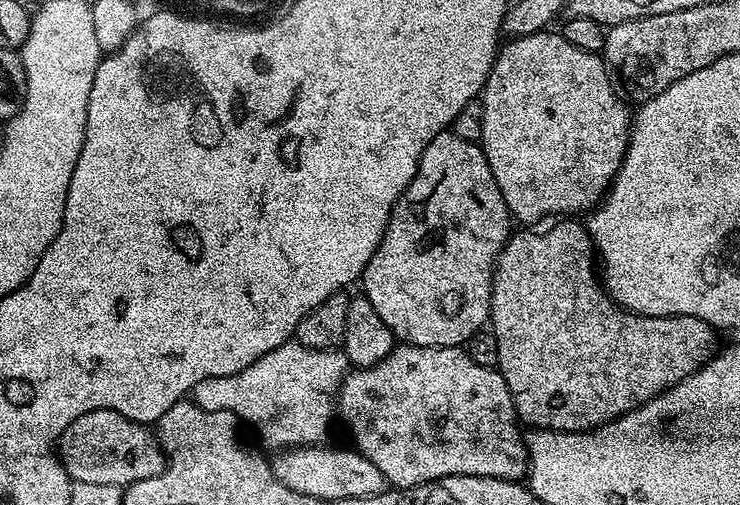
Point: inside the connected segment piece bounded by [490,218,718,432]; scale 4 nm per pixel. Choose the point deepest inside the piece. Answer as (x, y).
(573, 359)

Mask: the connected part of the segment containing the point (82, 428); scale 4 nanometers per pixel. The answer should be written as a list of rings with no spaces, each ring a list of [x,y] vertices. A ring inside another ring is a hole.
[[[99,408],[93,412],[82,414],[66,426],[58,441],[58,459],[66,470],[69,481],[81,484],[94,482],[98,486],[114,486],[120,488],[134,482],[142,482],[146,478],[154,478],[164,470],[166,457],[151,427],[135,424],[124,417],[123,412]]]

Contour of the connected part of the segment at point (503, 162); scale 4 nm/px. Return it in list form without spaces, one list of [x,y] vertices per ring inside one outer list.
[[[543,30],[536,33],[530,33],[528,36],[518,36],[512,39],[509,39],[507,42],[508,45],[501,47],[499,51],[497,51],[496,59],[492,62],[492,69],[490,70],[490,74],[488,75],[487,82],[484,83],[484,90],[482,93],[482,99],[484,102],[484,117],[482,118],[482,134],[479,138],[479,145],[483,148],[484,153],[486,154],[486,162],[490,166],[490,174],[494,174],[494,182],[498,182],[498,190],[502,190],[502,198],[506,202],[506,206],[508,207],[509,213],[513,217],[516,216],[521,220],[521,225],[524,226],[532,226],[535,220],[540,220],[543,216],[556,216],[552,218],[560,218],[565,214],[580,214],[576,212],[580,212],[583,208],[588,208],[587,210],[592,210],[599,205],[600,201],[604,199],[607,191],[612,186],[613,180],[616,179],[616,175],[618,174],[618,170],[620,169],[620,163],[624,160],[624,155],[626,154],[626,150],[628,149],[628,133],[632,127],[633,117],[630,115],[630,108],[628,112],[628,108],[623,104],[622,101],[616,97],[616,88],[617,85],[614,83],[613,77],[610,75],[610,69],[605,63],[603,59],[595,52],[587,52],[586,50],[578,50],[578,46],[570,46],[570,42],[566,42],[566,38],[559,31],[552,32],[553,30]]]

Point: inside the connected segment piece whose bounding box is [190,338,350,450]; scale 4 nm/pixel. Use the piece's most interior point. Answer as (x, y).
(291, 394)

